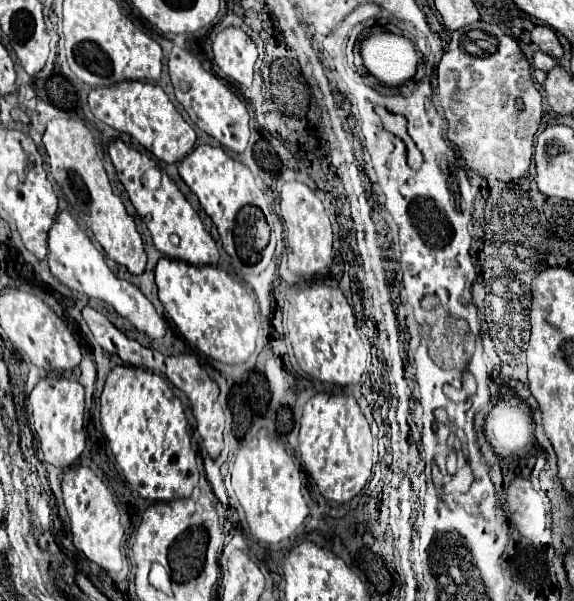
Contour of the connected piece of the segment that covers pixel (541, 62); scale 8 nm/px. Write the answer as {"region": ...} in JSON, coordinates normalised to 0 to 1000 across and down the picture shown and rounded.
{"region":[[[934,87],[927,106],[930,106],[930,113],[941,113],[941,116],[955,120],[955,116],[962,116],[962,113],[972,106],[972,100],[965,100],[962,93],[955,93],[955,90],[948,90],[948,87]]]}

